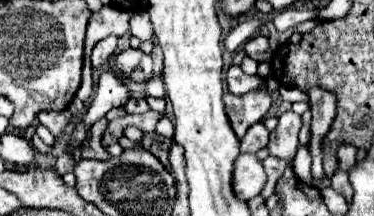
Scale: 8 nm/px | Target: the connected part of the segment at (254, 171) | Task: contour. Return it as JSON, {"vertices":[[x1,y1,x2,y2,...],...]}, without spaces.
{"vertices":[[240,154,236,158,236,176,234,176,236,196,250,200,258,196,266,184,266,172,256,154]]}

